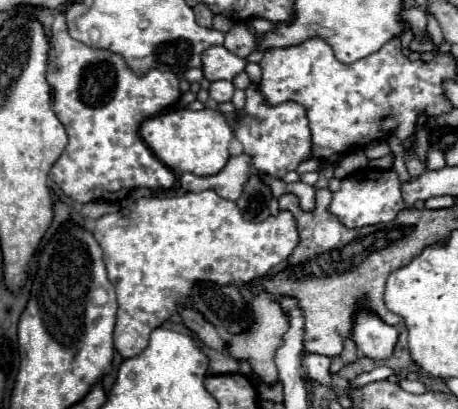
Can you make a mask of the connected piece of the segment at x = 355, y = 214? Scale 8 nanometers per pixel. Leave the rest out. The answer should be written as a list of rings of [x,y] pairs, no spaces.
[[[363,169],[345,177],[329,205],[329,211],[349,229],[393,221],[401,209],[405,209],[405,203],[401,199],[401,183],[393,169]]]

